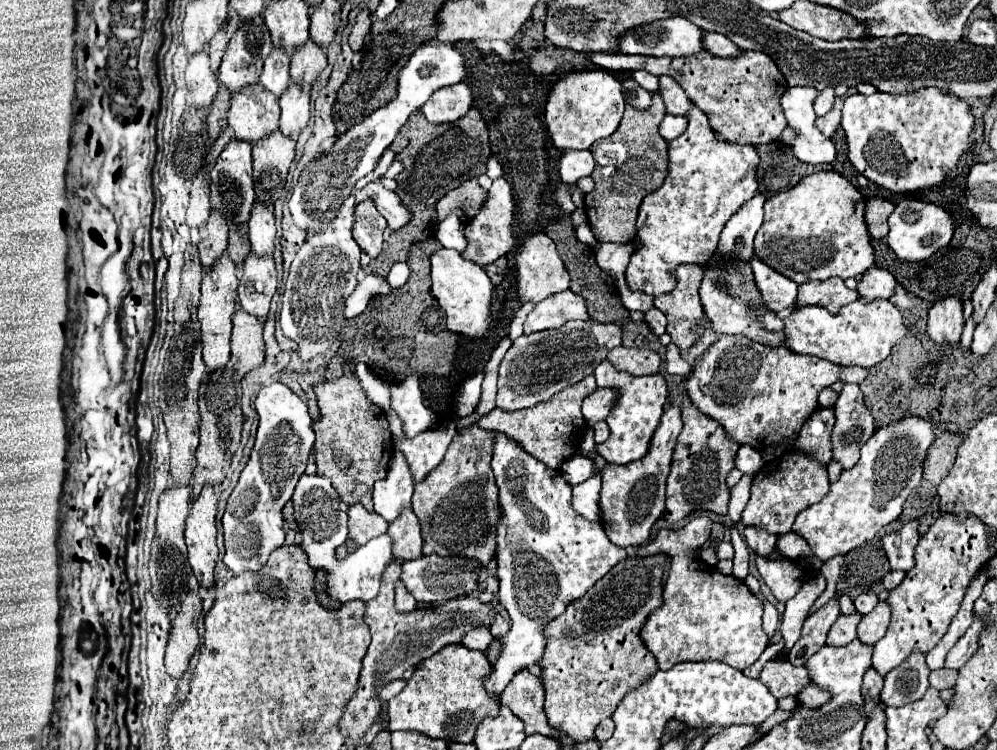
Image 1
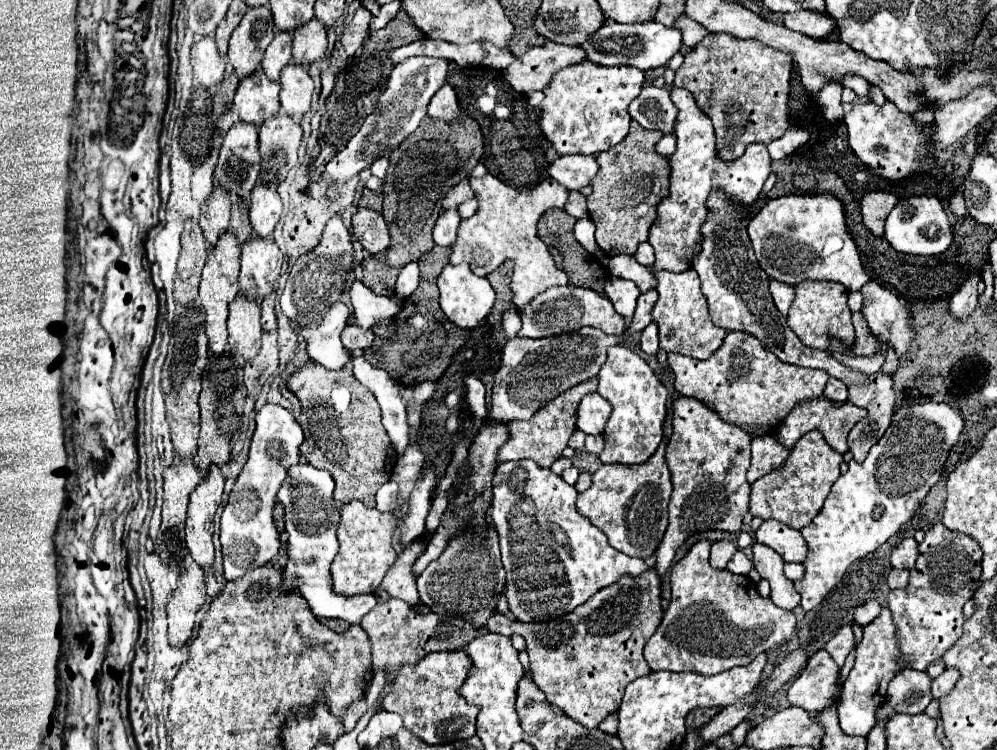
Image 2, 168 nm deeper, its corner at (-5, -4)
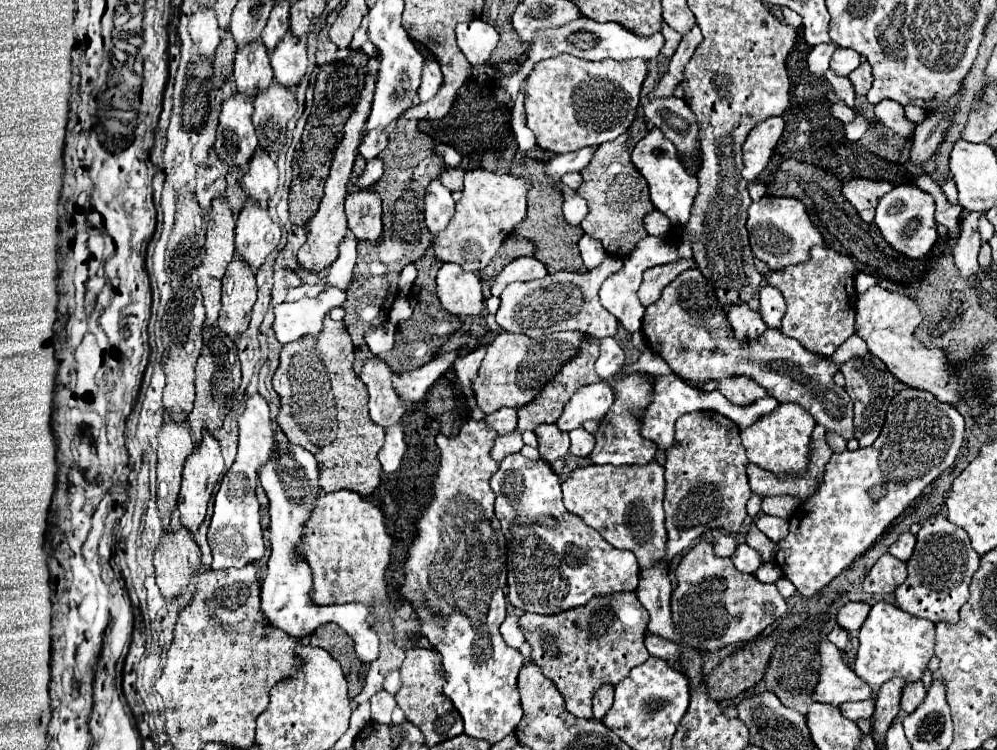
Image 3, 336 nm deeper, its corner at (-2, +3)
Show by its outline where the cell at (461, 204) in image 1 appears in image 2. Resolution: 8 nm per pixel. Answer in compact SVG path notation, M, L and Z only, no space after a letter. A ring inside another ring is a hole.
M464 180L462 184L454 186L454 188L446 194L446 200L442 202L442 208L444 208L444 210L448 210L448 208L458 208L458 206L460 206L464 200L468 200L468 198L474 198L474 190L472 190L470 182Z

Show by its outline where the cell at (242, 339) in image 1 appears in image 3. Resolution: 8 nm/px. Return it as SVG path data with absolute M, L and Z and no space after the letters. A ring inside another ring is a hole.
M235 253L235 259L229 263L223 277L223 307L219 311L219 329L231 337L243 333L249 325L255 299L255 271Z

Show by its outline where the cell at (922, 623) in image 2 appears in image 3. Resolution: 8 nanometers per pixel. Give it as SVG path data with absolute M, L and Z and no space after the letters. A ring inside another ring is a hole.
M935 515L927 519L917 533L915 551L907 561L909 577L895 591L897 605L909 615L923 617L933 623L955 623L959 621L959 607L969 597L969 583L977 569L979 555L971 547L969 535L961 527L953 525L949 519Z

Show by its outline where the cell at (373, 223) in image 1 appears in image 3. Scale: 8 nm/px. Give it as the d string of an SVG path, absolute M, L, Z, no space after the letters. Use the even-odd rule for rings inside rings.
M353 191L345 199L345 215L349 229L361 241L377 241L383 233L381 199L375 191Z

